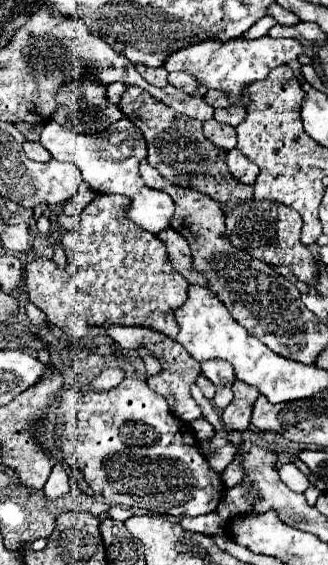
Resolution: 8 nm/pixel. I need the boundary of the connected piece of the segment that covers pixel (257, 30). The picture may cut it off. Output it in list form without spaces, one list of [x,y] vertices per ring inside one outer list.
[[[264,16],[264,18],[260,18],[250,30],[246,30],[246,32],[242,34],[242,38],[246,38],[246,40],[256,40],[256,38],[260,38],[260,36],[266,36],[268,30],[270,30],[274,24],[276,24],[276,22],[274,22],[270,16]]]

